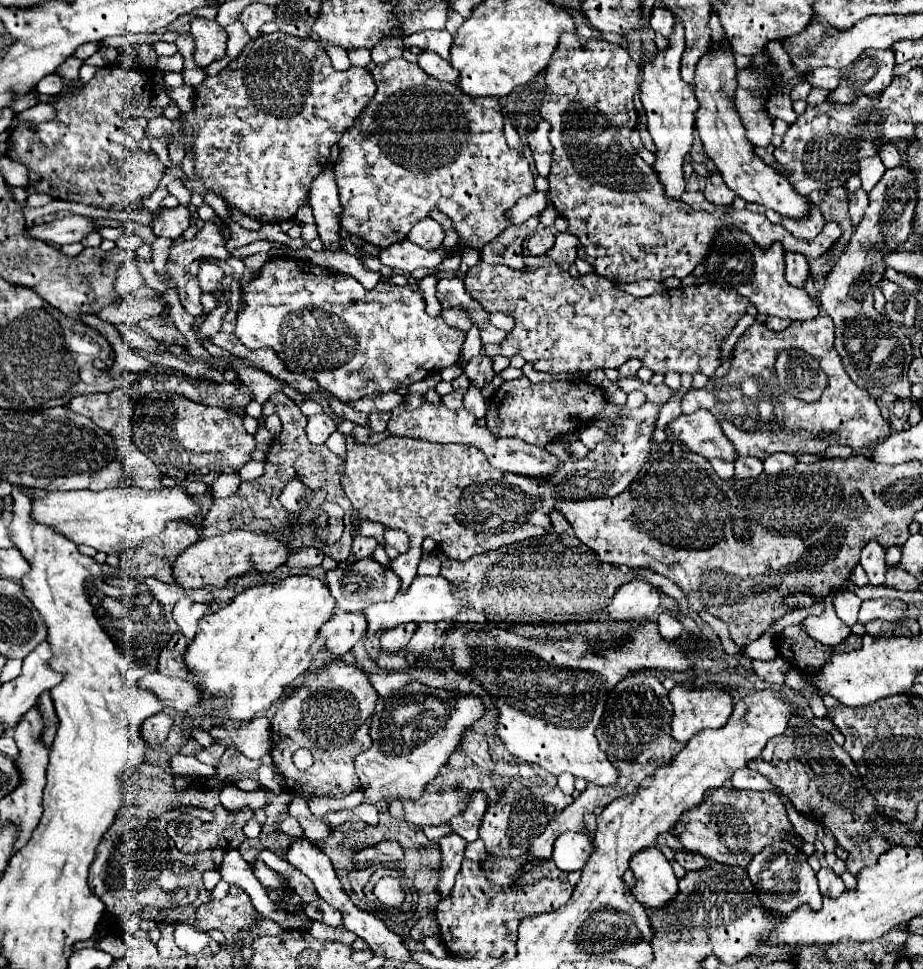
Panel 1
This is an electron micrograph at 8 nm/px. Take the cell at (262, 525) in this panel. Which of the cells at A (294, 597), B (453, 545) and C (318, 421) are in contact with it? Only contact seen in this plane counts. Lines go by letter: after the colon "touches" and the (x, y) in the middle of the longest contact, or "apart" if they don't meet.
A: apart
B: touches (343, 489)
C: touches (308, 438)

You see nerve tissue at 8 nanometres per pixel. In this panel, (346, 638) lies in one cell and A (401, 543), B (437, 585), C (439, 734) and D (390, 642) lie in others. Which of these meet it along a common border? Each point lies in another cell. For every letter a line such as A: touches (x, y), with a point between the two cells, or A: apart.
A: apart
B: touches (367, 624)
C: apart
D: apart

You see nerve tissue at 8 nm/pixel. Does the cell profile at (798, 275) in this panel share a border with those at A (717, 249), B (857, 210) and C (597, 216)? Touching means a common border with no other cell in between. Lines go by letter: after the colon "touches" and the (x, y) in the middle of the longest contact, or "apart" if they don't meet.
A: touches (784, 274)
B: apart
C: touches (798, 253)

